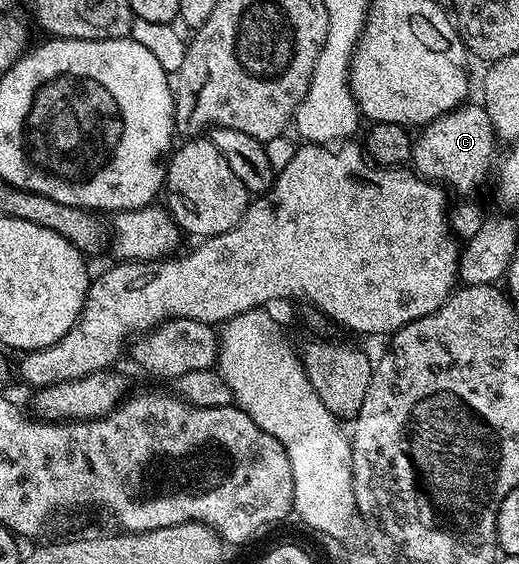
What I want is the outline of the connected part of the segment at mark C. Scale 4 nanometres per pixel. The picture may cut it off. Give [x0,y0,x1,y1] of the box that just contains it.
[410,102,498,194]

